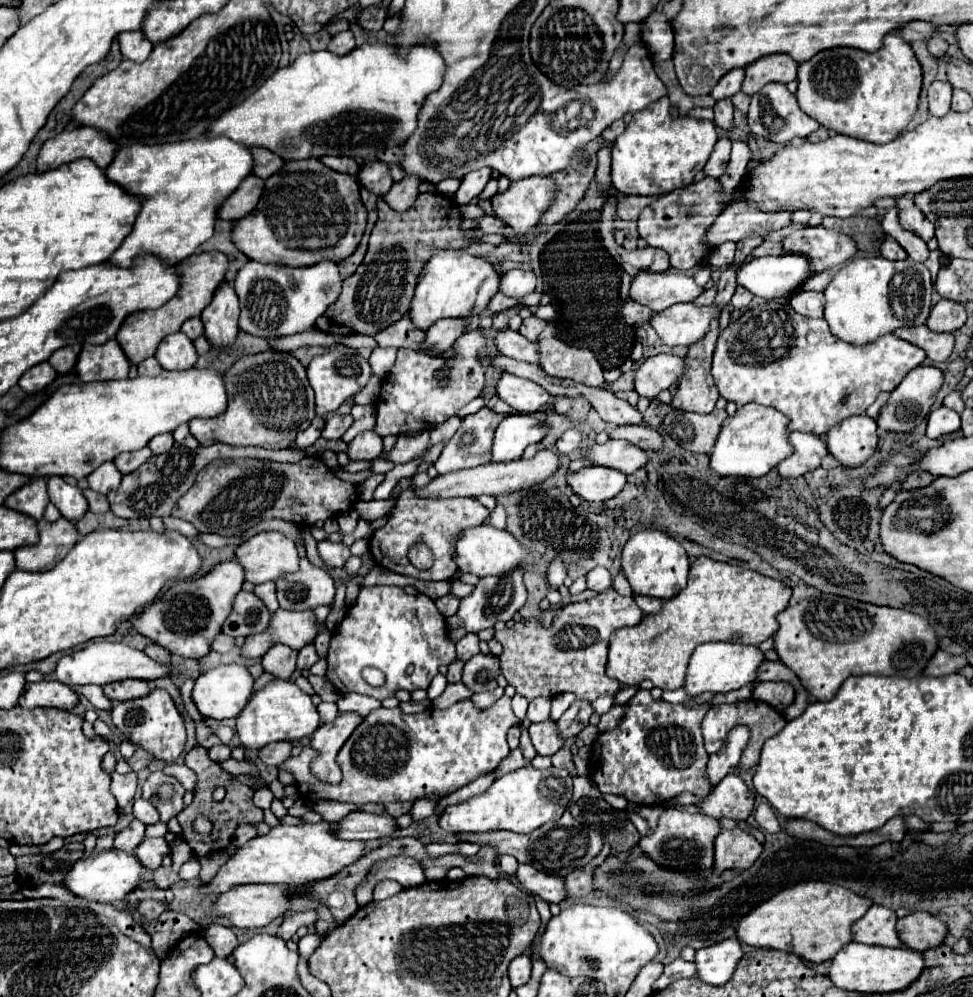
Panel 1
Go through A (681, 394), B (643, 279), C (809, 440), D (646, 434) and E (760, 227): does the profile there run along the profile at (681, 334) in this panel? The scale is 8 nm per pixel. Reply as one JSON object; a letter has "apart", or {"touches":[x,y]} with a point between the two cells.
{"A":{"touches":[705,332]},"B":{"touches":[671,305]},"C":"apart","D":"apart","E":"apart"}

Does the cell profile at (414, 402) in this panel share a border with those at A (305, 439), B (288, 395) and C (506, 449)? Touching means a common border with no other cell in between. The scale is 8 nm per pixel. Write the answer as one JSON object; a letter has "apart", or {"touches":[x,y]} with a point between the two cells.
{"A":"apart","B":"apart","C":"apart"}

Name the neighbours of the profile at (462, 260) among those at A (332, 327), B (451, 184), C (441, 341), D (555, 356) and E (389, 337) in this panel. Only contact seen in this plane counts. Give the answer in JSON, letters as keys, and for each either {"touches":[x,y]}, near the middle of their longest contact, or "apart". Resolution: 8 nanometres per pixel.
{"A":{"touches":[423,268]},"B":"apart","C":{"touches":[444,318]},"D":"apart","E":{"touches":[415,325]}}

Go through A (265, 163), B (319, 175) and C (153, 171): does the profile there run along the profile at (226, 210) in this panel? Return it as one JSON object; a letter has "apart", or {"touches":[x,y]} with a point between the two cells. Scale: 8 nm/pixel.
{"A":{"touches":[257,176]},"B":{"touches":[254,205]},"C":{"touches":[231,193]}}

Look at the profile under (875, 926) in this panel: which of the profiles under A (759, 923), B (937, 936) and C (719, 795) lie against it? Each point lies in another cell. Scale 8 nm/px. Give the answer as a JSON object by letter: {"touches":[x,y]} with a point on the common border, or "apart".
{"A":{"touches":[855,922]},"B":{"touches":[897,933]},"C":"apart"}

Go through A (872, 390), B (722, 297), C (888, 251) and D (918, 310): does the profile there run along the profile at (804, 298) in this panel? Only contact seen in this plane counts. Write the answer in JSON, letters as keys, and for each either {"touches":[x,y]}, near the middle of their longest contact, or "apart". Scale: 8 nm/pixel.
{"A":{"touches":[801,313]},"B":"apart","C":"apart","D":{"touches":[824,305]}}

